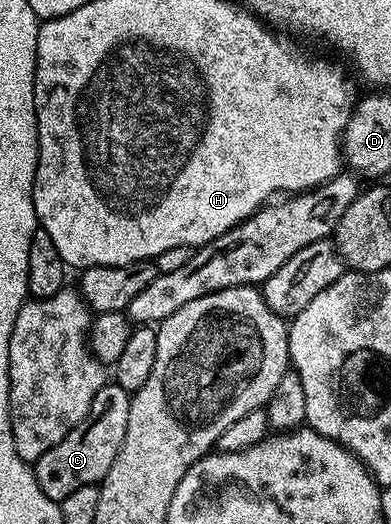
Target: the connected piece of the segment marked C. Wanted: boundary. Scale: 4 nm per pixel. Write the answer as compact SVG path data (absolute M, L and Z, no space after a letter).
M117 384L102 386L92 400L88 416L84 416L84 420L80 420L80 424L76 424L72 432L60 440L60 444L48 448L48 452L44 452L44 456L33 463L32 469L44 496L59 503L64 500L64 496L76 492L76 488L101 483L124 444L124 432L128 432L130 399L128 391Z

